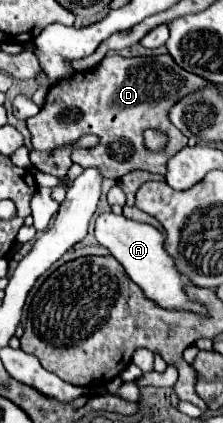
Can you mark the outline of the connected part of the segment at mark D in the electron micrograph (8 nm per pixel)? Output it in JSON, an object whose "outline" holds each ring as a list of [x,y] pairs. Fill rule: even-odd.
{"outline":[[[166,53],[158,57],[134,57],[106,55],[102,63],[92,71],[76,73],[72,79],[50,89],[44,107],[38,115],[26,121],[32,133],[32,145],[36,151],[54,151],[58,147],[76,145],[82,135],[96,135],[100,141],[96,147],[72,149],[72,163],[80,167],[94,167],[106,179],[120,179],[130,171],[166,173],[166,163],[172,155],[188,143],[188,138],[168,119],[168,107],[184,95],[204,87],[206,81],[184,71]],[[144,129],[156,129],[168,135],[168,145],[162,151],[148,151],[144,145]]]}

